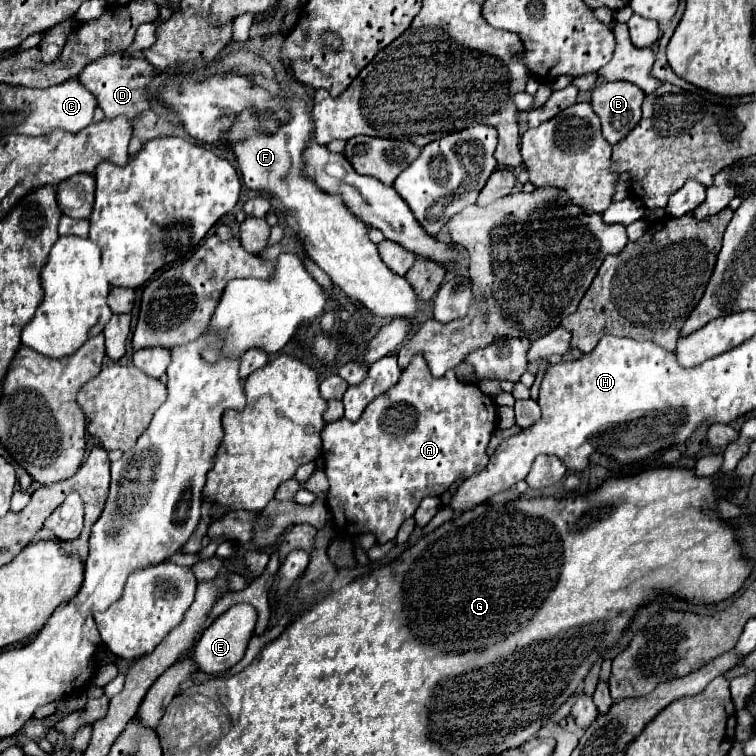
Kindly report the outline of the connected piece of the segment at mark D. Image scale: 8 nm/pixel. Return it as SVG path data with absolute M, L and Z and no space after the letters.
M116 52L116 54L108 54L104 58L98 58L96 62L88 64L80 72L78 80L82 86L86 86L98 98L98 106L102 106L106 118L126 116L128 120L134 120L142 112L150 110L146 80L150 80L154 74L156 74L156 68L150 66L148 60L134 58L126 52Z

